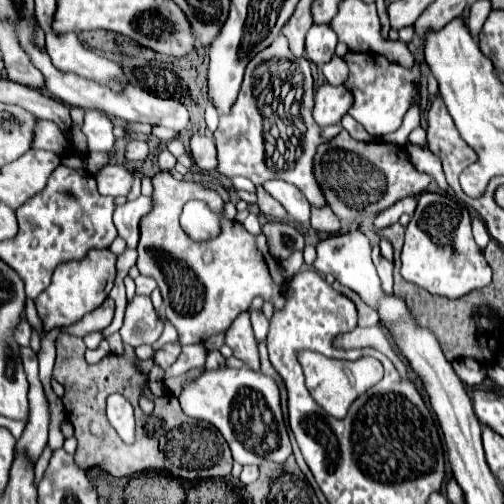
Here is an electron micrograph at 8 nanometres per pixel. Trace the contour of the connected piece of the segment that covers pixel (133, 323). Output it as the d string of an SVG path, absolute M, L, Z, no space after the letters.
M134 296L126 306L124 326L120 328L122 342L136 348L140 344L154 344L162 334L162 322L148 296Z

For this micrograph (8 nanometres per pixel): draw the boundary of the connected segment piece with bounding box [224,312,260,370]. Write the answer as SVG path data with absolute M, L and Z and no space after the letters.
M242 312L232 322L232 326L224 334L224 338L226 338L226 344L234 350L234 356L236 358L244 360L248 364L248 368L260 370L260 362L258 362L258 340L256 340L256 336L252 332L248 312Z

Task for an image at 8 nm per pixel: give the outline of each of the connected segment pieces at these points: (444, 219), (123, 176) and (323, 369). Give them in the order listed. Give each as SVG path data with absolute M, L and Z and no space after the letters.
M420 194L416 212L406 226L400 272L404 280L428 290L430 294L446 298L460 298L462 294L488 286L492 270L484 260L484 252L474 242L468 208L442 194Z
M122 164L104 166L96 172L94 178L102 196L126 196L132 186L132 174L126 172Z
M316 352L316 354L300 354L298 360L304 368L306 386L312 394L312 398L334 418L344 418L348 414L352 402L382 380L382 364L370 356L348 362L348 360L332 360L332 358L326 358Z

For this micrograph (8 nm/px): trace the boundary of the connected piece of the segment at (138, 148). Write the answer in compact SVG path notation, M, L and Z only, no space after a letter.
M130 138L130 140L128 140L126 152L124 152L126 160L142 162L142 160L148 158L148 154L150 154L150 148L148 148L148 144L146 144L144 140L136 140L136 138Z

